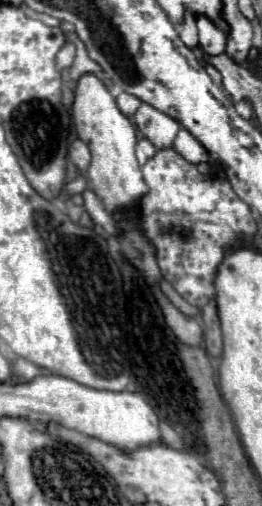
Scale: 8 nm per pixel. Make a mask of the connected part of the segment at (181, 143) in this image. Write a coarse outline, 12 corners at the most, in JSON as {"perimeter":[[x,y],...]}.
{"perimeter":[[182,128],[174,140],[192,164],[210,162],[206,148]]}

